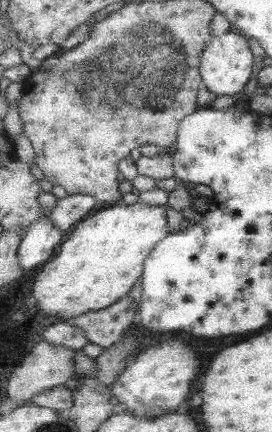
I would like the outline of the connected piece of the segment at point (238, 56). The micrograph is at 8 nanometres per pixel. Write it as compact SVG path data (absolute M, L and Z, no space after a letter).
M242 31L214 36L213 41L205 50L201 69L204 74L205 87L213 93L219 95L237 95L237 93L241 93L249 85L251 77L255 75L255 55L251 51L249 36Z

